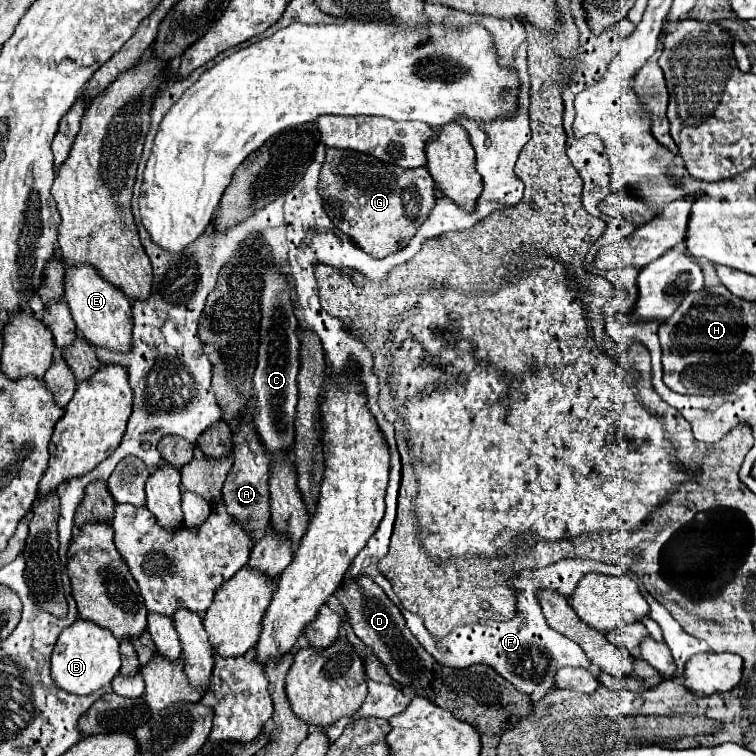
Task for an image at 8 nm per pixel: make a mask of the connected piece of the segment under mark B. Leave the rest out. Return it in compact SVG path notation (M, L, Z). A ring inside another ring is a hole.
M77 619L73 625L61 631L53 657L51 657L51 677L57 687L73 693L73 695L89 695L97 693L101 687L111 683L111 679L119 673L121 657L119 657L119 639L93 621Z

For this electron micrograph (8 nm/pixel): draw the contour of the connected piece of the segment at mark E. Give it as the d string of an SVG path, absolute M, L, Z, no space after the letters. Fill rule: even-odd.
M77 263L77 265L67 267L65 301L71 309L79 335L83 335L91 345L107 347L113 351L129 351L131 327L133 327L129 299L121 293L121 289L117 289L115 285L105 281L93 265Z

